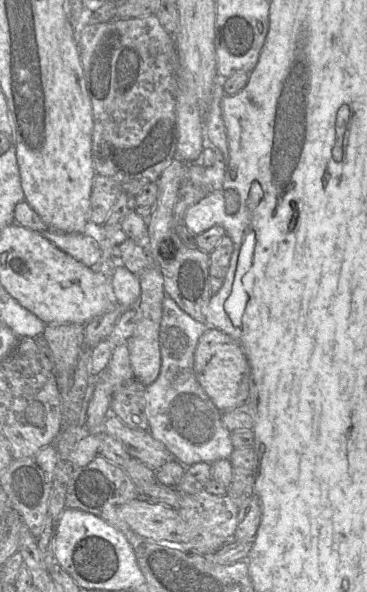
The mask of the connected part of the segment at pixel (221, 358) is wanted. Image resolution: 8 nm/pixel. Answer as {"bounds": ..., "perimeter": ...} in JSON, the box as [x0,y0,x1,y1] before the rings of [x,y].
{"bounds":[194,327,251,411],"perimeter":[[[210,327],[199,338],[194,353],[194,373],[197,381],[221,411],[230,411],[248,402],[251,370],[239,342],[223,331]]]}

